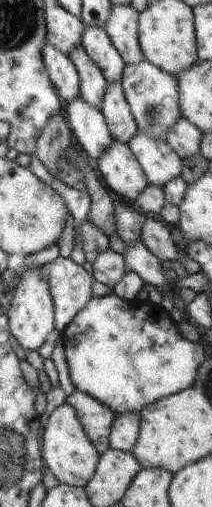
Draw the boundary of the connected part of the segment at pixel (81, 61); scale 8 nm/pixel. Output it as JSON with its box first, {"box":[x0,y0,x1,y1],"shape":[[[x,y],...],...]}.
{"box":[69,45,107,109],"shape":[[[82,45],[74,47],[70,51],[69,58],[78,70],[80,78],[79,96],[86,103],[94,105],[96,109],[102,109],[102,98],[106,93],[107,83],[101,69],[98,69],[98,66],[90,59]]]}

